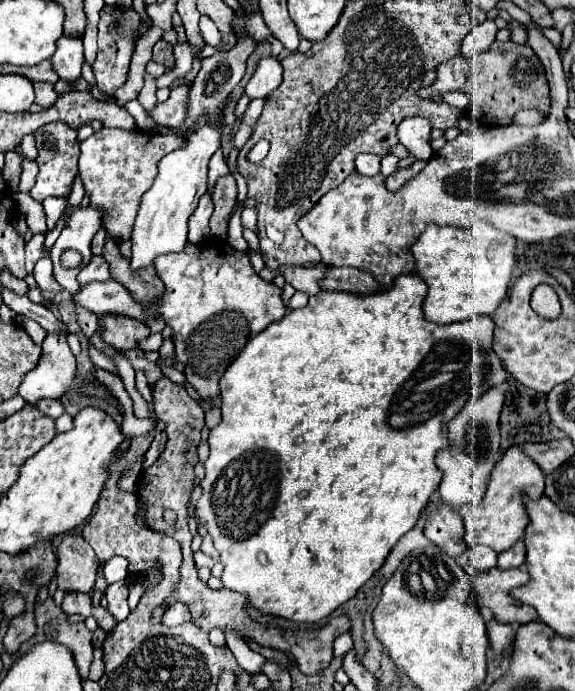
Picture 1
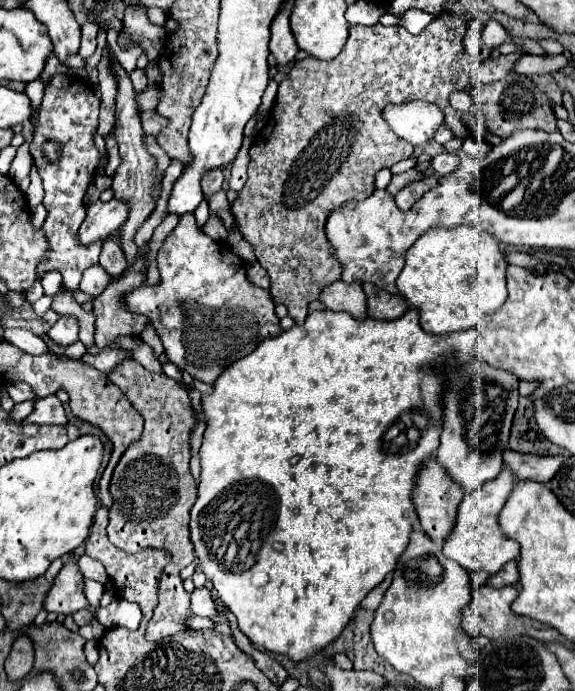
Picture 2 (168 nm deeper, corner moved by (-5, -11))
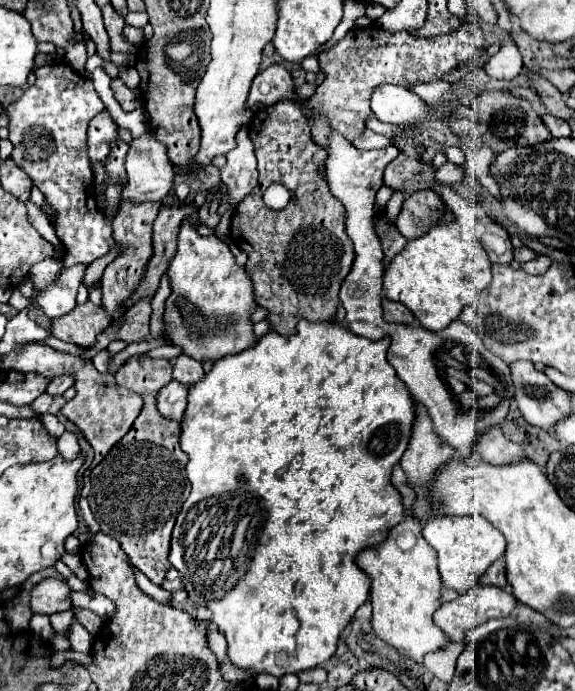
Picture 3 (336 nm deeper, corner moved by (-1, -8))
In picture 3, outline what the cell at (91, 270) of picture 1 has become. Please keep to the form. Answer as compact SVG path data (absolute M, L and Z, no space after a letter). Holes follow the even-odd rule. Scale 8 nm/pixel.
M76 264L72 268L62 268L62 274L56 284L52 284L48 290L40 292L38 306L46 312L50 318L66 316L76 308L76 294L78 288L84 282L86 264Z

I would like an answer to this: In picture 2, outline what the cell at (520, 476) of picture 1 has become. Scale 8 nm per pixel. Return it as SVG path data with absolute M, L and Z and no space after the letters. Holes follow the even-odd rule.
M502 469L502 473L496 479L484 483L484 487L478 487L474 493L462 499L458 513L456 513L454 529L450 531L448 539L444 539L442 543L444 557L456 561L466 571L474 571L474 573L486 571L494 575L496 571L500 571L500 567L504 567L504 563L520 555L520 545L514 539L508 539L498 525L498 513L504 507L512 487L514 487L512 471Z

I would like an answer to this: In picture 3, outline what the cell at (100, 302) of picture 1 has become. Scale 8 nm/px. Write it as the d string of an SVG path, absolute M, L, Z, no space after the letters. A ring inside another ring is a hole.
M190 216L182 220L178 232L178 248L168 262L166 276L172 294L166 300L164 330L172 346L198 362L216 362L228 354L238 354L256 344L252 314L258 310L252 280L246 270L230 258L230 248L216 236L200 236L190 224Z

